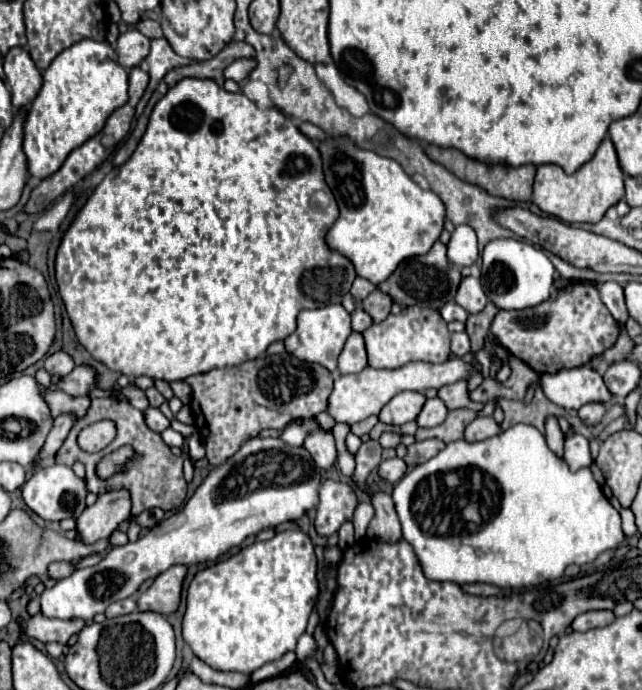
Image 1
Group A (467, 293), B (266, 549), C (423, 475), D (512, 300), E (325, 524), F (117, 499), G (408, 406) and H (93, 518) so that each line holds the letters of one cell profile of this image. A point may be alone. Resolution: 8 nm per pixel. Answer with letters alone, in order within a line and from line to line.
A
B
C
D
E
F H
G

